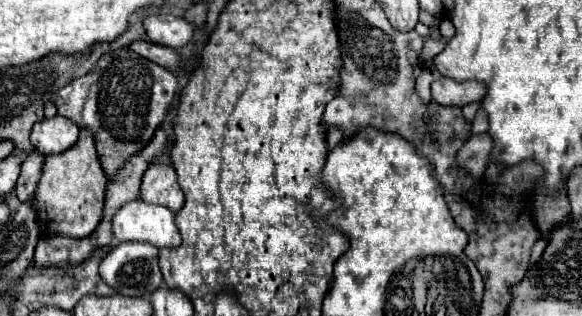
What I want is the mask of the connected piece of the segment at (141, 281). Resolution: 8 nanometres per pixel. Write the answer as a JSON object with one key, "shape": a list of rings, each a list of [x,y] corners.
{"shape":[[[122,242],[108,252],[100,264],[102,280],[122,296],[150,296],[162,286],[162,272],[158,266],[158,248],[144,242]]]}

